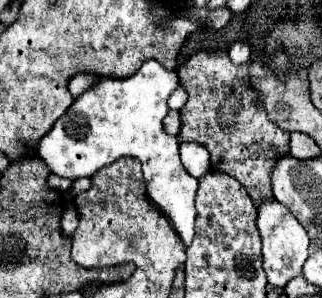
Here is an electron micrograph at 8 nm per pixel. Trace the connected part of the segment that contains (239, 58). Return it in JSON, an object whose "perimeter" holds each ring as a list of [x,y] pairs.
{"perimeter":[[[236,42],[236,44],[230,48],[228,56],[230,56],[230,60],[232,60],[234,64],[238,64],[238,66],[240,66],[240,64],[246,64],[246,62],[250,60],[252,52],[250,52],[248,44],[240,44],[240,42]]]}

